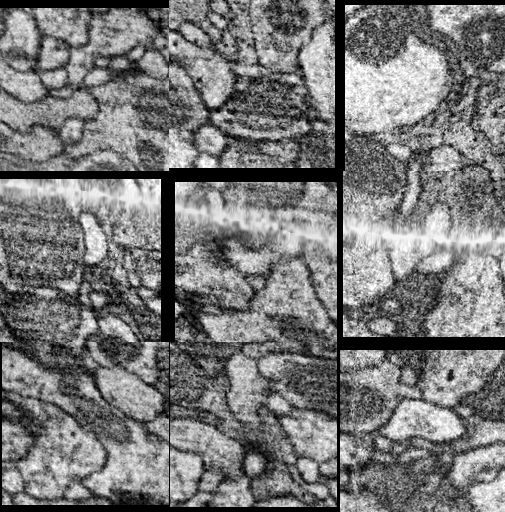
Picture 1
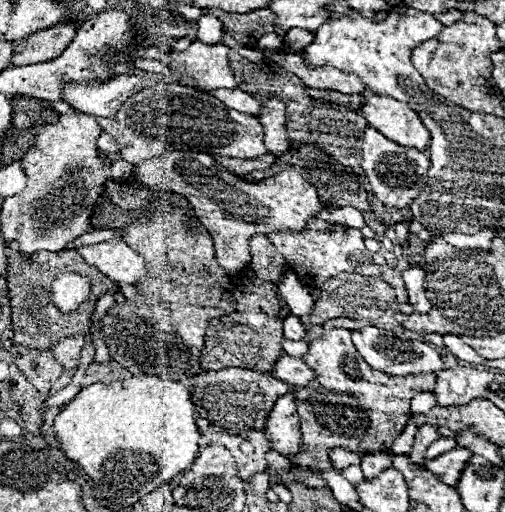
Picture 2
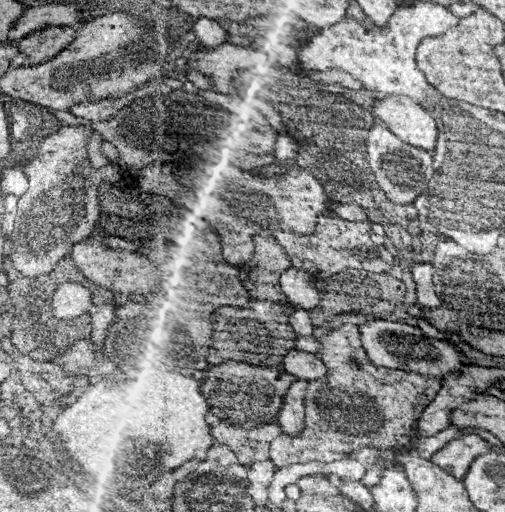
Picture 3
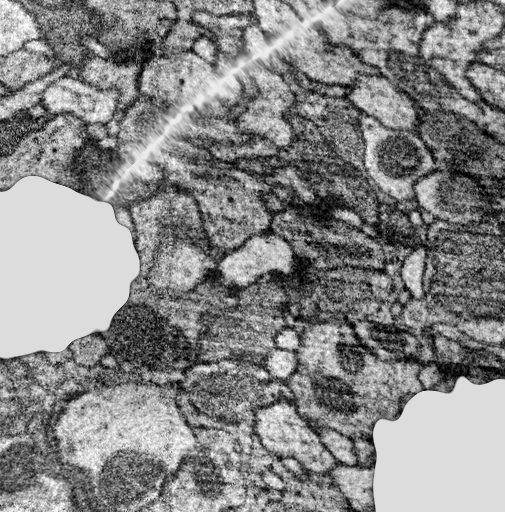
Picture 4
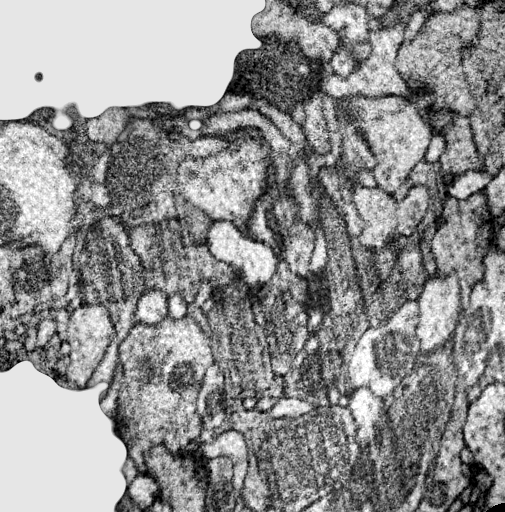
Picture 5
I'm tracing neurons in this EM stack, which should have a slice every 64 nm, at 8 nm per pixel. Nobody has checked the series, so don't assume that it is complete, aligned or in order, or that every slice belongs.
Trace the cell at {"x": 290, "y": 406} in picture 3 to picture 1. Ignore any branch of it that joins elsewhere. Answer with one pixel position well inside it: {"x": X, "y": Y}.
{"x": 213, "y": 72}

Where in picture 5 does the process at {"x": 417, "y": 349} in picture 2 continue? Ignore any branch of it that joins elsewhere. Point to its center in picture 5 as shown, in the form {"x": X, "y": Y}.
{"x": 210, "y": 405}

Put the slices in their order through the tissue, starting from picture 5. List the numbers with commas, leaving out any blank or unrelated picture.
5, 4, 1, 2, 3

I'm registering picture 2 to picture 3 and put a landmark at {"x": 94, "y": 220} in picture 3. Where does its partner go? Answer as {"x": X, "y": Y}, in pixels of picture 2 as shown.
{"x": 97, "y": 214}

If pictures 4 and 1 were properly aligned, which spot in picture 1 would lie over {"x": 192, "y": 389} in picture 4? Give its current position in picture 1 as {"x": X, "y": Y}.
{"x": 307, "y": 113}

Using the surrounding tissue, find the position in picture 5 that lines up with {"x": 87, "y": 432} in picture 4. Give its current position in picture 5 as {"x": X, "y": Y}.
{"x": 25, "y": 154}

